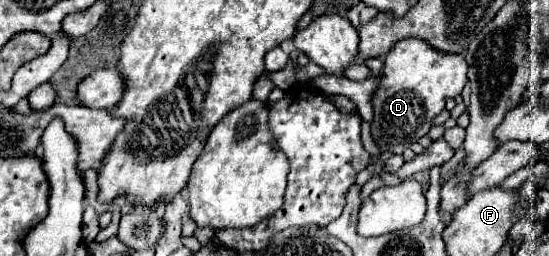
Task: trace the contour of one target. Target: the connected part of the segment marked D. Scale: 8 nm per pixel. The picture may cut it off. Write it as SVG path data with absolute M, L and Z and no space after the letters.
M406 38L384 56L384 80L374 94L372 138L380 152L402 154L430 130L430 120L444 110L446 98L454 98L468 82L468 64L462 54L444 54L422 38Z

